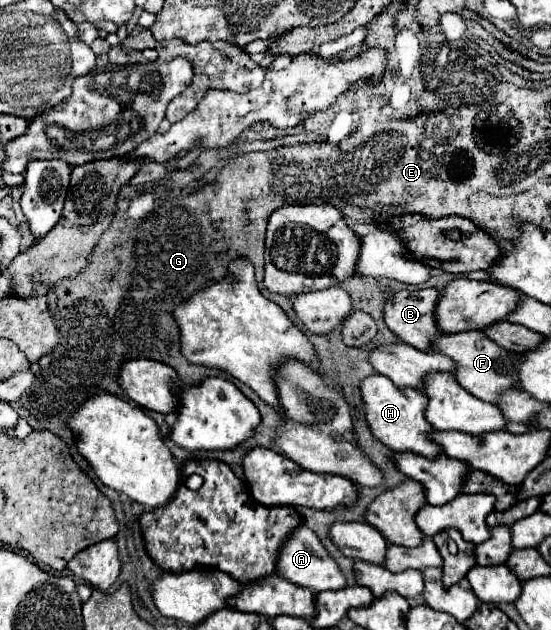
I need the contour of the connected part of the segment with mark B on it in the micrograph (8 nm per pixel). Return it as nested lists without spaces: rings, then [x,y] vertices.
[[[437,289],[397,291],[385,301],[383,315],[387,327],[407,345],[415,349],[433,349],[431,339],[441,333],[435,323]]]

